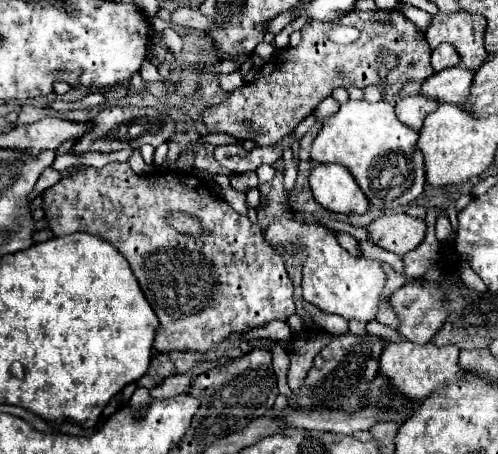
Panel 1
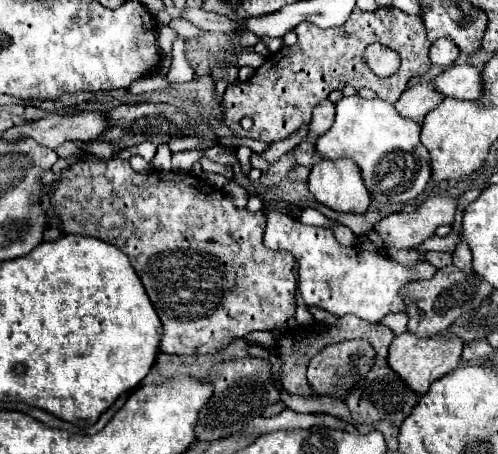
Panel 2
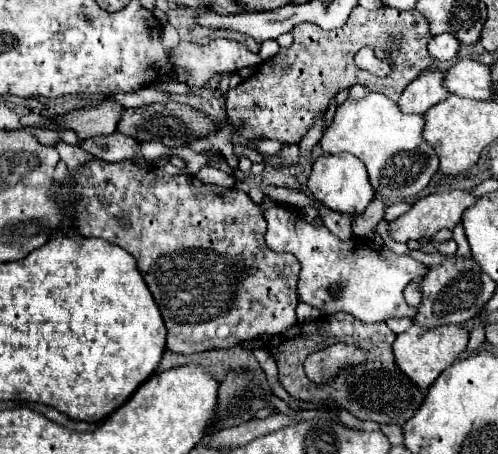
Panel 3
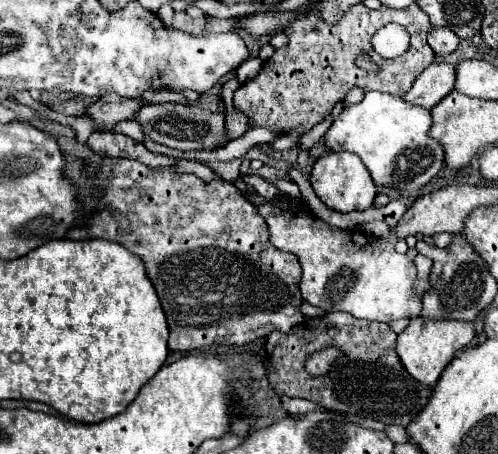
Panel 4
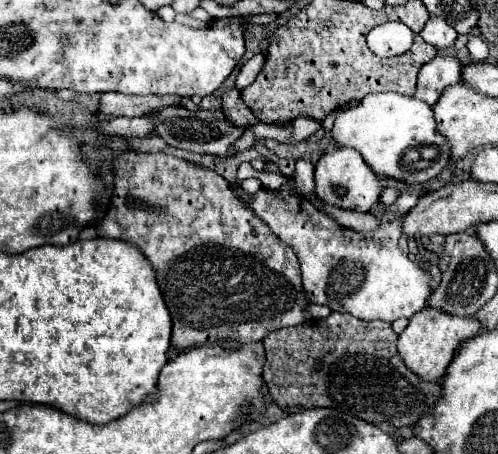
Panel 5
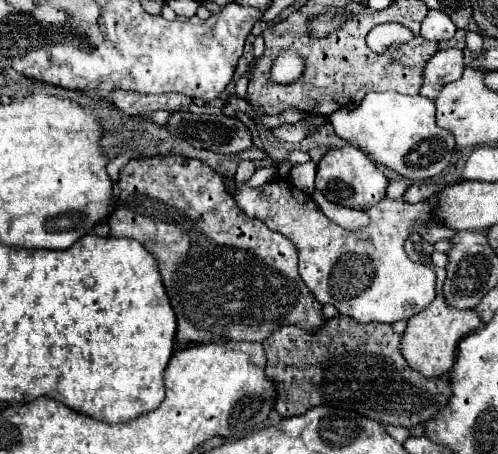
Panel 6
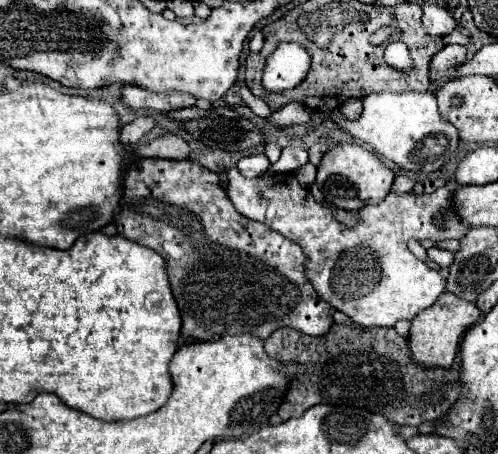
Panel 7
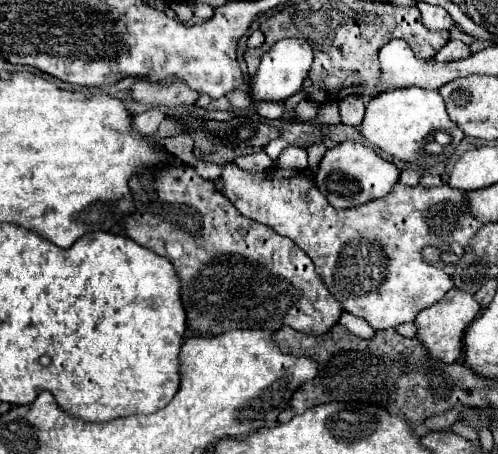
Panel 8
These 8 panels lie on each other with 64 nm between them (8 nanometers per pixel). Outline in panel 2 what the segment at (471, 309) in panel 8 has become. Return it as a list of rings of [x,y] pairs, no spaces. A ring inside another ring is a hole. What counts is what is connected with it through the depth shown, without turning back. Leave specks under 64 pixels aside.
[[[404,332],[400,336],[396,336],[388,348],[388,366],[398,374],[398,378],[416,394],[426,394],[430,384],[446,374],[450,374],[452,370],[458,368],[460,364],[460,354],[462,354],[462,342],[456,338],[450,340],[442,340],[444,332],[430,338],[430,340],[420,340],[418,336],[412,336],[410,332]]]

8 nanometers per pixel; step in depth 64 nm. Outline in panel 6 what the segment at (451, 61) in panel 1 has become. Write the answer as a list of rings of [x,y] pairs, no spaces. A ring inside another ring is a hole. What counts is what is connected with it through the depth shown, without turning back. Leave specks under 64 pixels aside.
[[[434,10],[428,12],[420,28],[420,36],[432,42],[452,40],[454,34],[456,34],[456,26],[452,24],[452,20],[448,20],[448,16],[444,16],[442,12],[434,12]]]

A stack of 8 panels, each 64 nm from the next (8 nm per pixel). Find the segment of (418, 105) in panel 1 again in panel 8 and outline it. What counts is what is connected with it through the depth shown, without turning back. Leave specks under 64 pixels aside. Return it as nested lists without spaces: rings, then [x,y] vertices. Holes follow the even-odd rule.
[[[450,40],[436,56],[434,60],[436,62],[452,62],[452,60],[460,60],[460,58],[468,58],[470,56],[470,50],[464,42],[460,40]]]

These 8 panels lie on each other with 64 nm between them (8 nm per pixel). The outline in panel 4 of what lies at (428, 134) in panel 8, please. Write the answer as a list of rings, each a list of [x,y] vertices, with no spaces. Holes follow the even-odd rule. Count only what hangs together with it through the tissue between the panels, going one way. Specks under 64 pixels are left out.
[[[366,92],[364,100],[346,106],[324,134],[324,144],[332,152],[354,152],[366,164],[378,188],[396,188],[400,192],[416,192],[426,186],[444,164],[444,150],[428,136],[430,112],[412,108],[402,98],[382,92]]]

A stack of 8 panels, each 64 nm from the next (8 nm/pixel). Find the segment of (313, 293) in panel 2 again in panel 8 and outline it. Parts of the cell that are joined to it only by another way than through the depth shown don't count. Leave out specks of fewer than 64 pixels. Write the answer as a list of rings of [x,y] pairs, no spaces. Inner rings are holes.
[[[226,164],[222,170],[222,194],[246,216],[260,224],[270,226],[280,236],[290,238],[296,242],[314,262],[318,276],[326,284],[328,292],[334,296],[336,302],[342,304],[346,312],[366,320],[374,330],[396,328],[404,322],[414,322],[416,314],[432,304],[436,304],[454,284],[442,268],[428,264],[420,250],[424,246],[444,246],[448,248],[452,242],[460,242],[464,250],[468,248],[472,236],[482,226],[470,212],[466,194],[450,188],[448,184],[440,188],[408,188],[396,184],[392,192],[380,200],[366,202],[358,208],[350,210],[336,210],[328,204],[326,196],[314,186],[314,178],[304,172],[296,170],[280,170],[276,166],[268,168],[260,174],[248,174],[240,170],[236,164]]]

